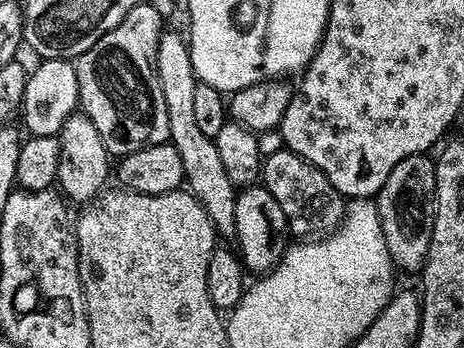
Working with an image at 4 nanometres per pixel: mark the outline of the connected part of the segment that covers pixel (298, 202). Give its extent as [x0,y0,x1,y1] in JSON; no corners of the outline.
[260,149,347,237]

